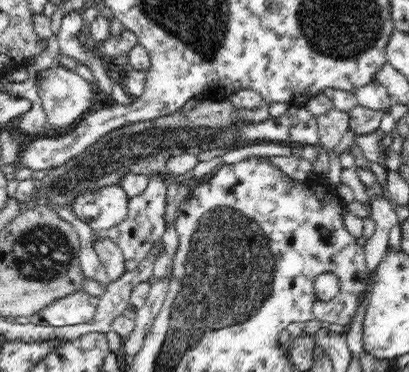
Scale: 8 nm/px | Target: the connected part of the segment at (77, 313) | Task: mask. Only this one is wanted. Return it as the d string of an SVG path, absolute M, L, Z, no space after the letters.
M80 291L53 301L49 306L29 317L29 320L45 326L85 324L95 316L98 302L96 296Z

